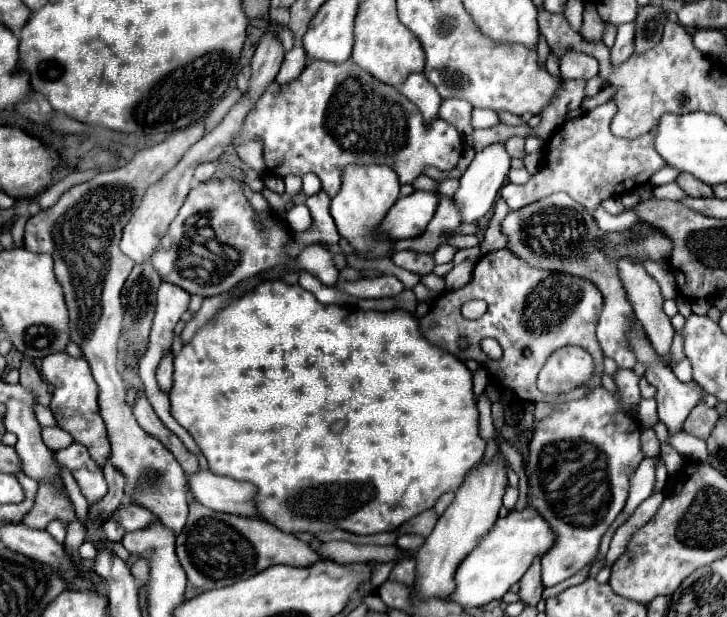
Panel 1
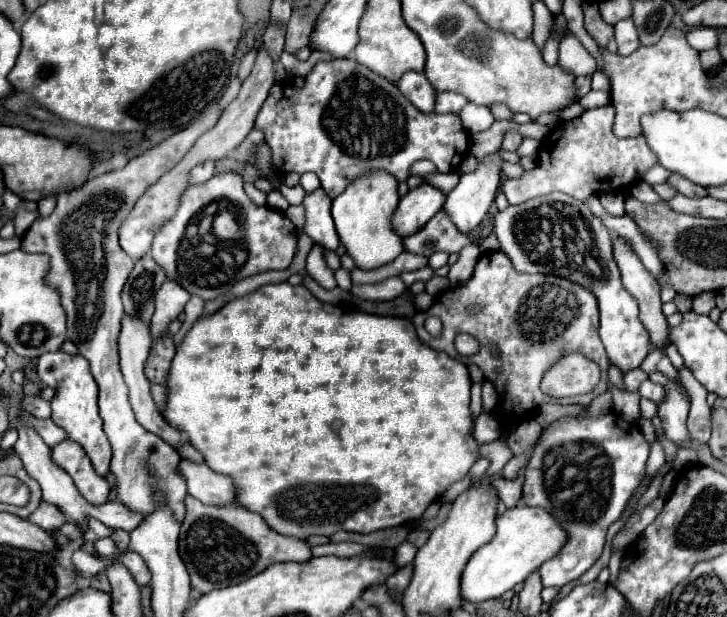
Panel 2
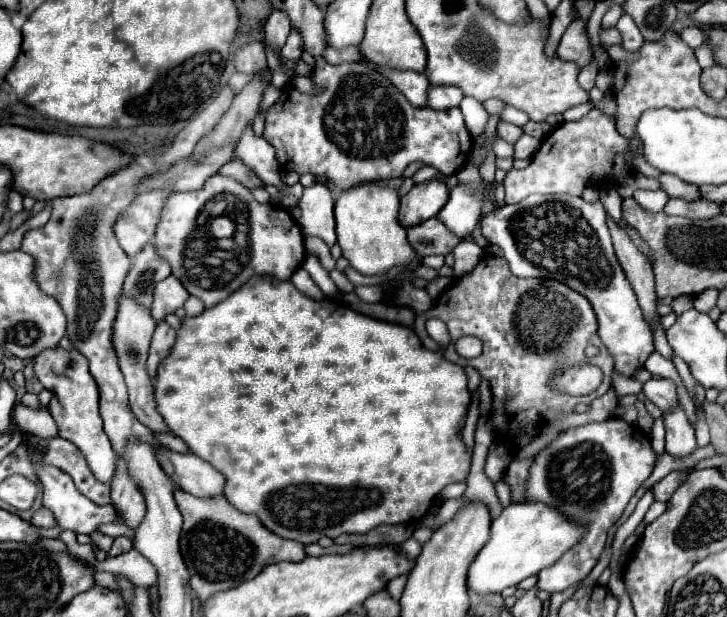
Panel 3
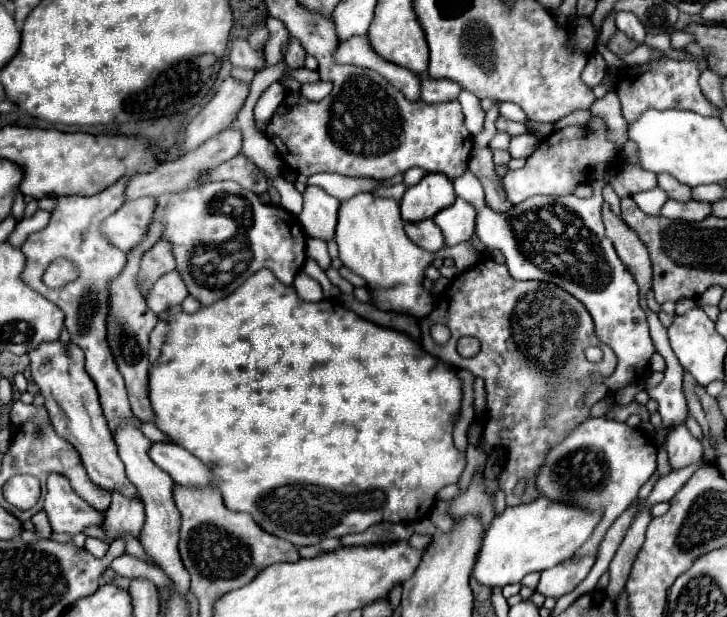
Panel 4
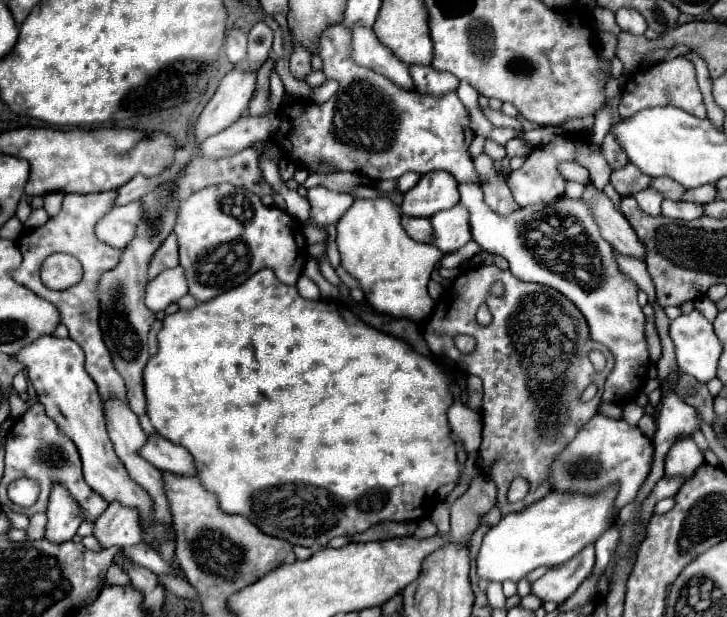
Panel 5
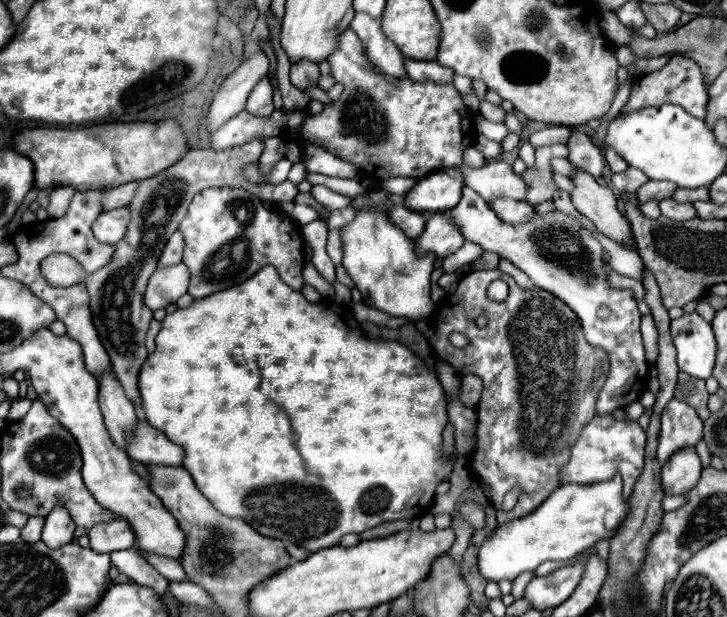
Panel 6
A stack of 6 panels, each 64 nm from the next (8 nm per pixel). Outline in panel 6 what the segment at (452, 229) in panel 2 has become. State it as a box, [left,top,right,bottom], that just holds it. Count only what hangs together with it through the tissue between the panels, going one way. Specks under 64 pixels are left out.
[388,204,426,240]

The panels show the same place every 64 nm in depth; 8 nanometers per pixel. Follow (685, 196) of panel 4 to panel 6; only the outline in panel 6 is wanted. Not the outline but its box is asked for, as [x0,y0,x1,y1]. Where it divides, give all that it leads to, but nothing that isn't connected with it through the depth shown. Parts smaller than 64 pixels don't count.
[638,180,676,202]

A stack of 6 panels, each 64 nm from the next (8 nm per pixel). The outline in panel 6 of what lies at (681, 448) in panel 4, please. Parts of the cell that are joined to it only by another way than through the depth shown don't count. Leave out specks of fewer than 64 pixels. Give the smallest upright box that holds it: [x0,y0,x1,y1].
[662,448,702,494]

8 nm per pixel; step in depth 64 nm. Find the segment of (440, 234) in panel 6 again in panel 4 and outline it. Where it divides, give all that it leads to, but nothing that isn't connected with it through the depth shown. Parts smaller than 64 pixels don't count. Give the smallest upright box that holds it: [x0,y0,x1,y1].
[434,196,476,246]

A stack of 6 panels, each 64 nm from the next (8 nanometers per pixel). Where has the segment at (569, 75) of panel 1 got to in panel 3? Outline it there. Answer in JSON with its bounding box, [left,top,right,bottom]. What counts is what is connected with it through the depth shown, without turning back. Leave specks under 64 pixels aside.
[558,19,592,68]

